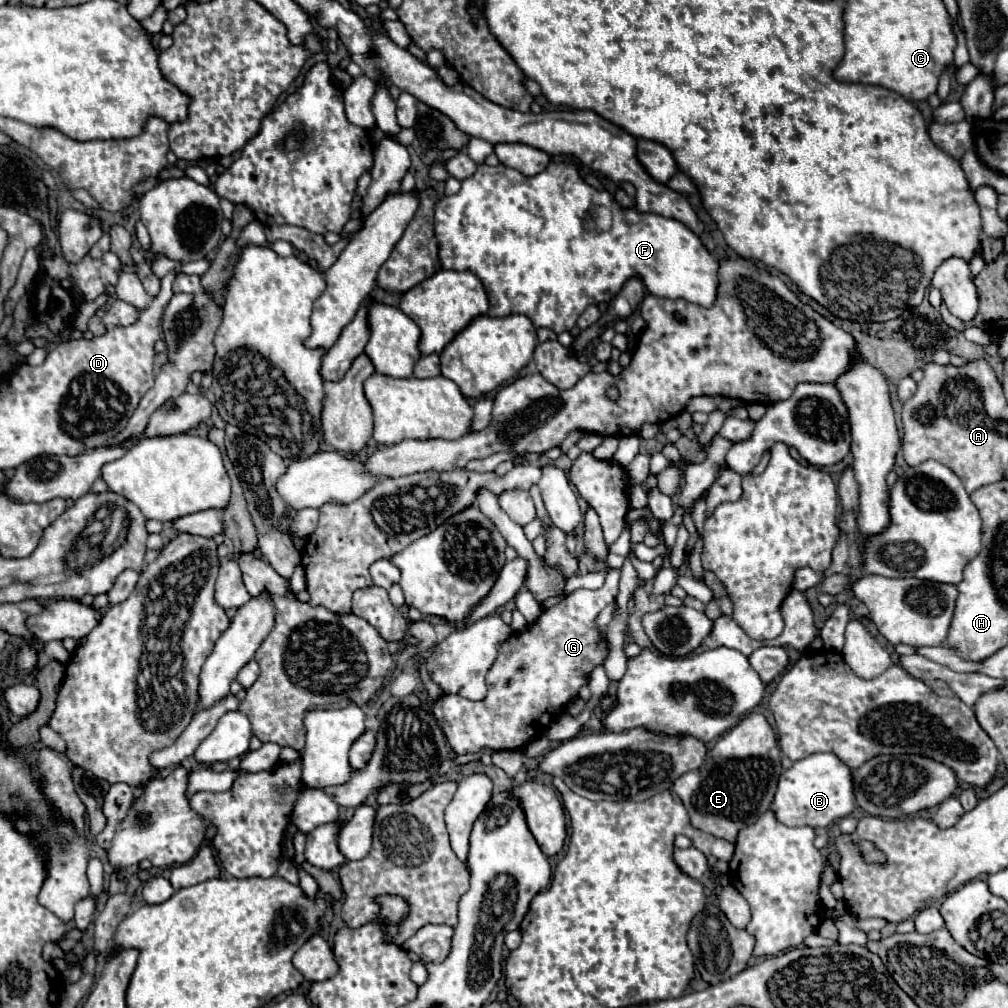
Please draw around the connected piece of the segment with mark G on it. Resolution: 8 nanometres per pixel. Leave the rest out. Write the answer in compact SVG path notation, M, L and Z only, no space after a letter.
M610 570L606 576L606 582L598 590L574 590L568 598L562 602L544 608L534 624L530 624L526 630L512 634L498 652L496 662L486 674L486 686L488 694L484 700L466 700L458 694L444 694L434 704L434 718L444 730L448 744L456 754L468 754L468 752L480 752L482 748L488 750L518 750L526 746L530 740L542 736L552 722L554 716L566 710L566 704L574 698L578 698L578 690L588 684L588 678L592 670L608 658L608 642L604 638L604 632L600 632L594 624L596 616L602 612L602 608L616 600L618 596L618 580L620 570Z

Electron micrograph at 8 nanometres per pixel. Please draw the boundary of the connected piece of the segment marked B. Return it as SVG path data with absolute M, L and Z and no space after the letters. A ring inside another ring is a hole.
M812 754L804 760L794 762L794 766L780 776L778 790L772 802L776 818L786 826L812 828L826 828L834 820L850 816L854 806L854 772L834 754Z

